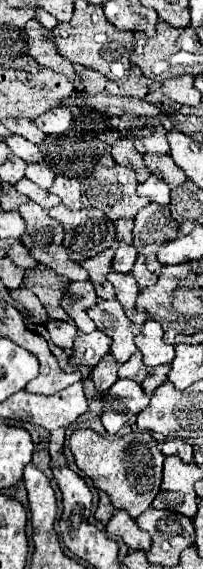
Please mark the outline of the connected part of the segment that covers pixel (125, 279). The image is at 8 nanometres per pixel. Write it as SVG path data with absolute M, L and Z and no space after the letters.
M109 272L107 278L113 284L113 288L117 292L117 300L125 308L127 318L133 324L141 326L147 320L147 314L139 314L135 310L135 300L137 300L137 294L139 294L139 284L135 282L135 278L131 274L119 274L119 272Z

